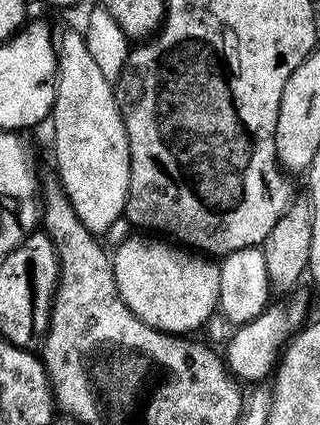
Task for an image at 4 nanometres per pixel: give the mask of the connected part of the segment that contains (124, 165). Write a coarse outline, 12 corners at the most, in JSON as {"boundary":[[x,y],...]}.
{"boundary":[[80,32],[55,45],[53,157],[95,235],[122,220],[129,144]]}

